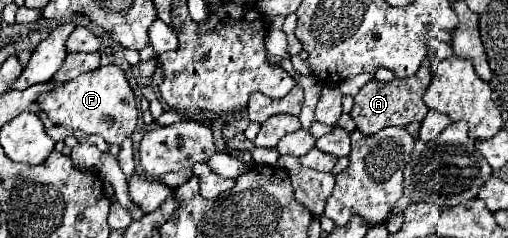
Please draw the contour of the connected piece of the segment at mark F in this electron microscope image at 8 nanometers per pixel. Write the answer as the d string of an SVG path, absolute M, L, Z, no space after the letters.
M99 66L97 70L83 72L79 78L73 78L65 84L55 84L51 80L45 84L49 84L51 90L43 92L37 98L37 104L55 126L97 134L109 146L121 144L137 126L137 102L119 66Z

